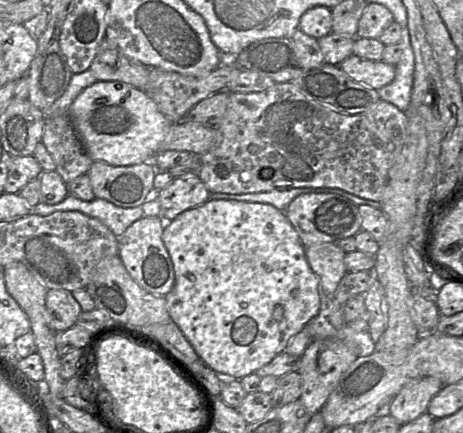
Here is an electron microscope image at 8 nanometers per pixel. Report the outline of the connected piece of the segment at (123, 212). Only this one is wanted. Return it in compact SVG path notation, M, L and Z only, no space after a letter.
M70 193L57 204L50 205L40 202L36 206L30 207L30 214L42 216L56 211L80 211L97 218L117 237L122 235L133 222L144 216L141 206L124 208L106 199L96 197L90 201L84 201Z

